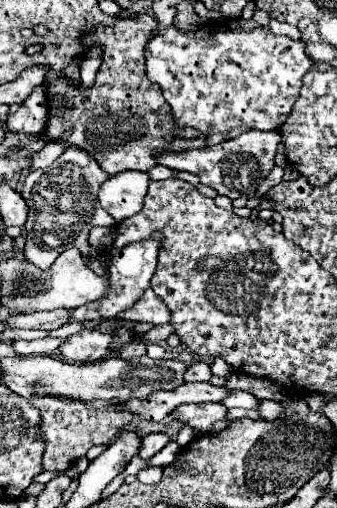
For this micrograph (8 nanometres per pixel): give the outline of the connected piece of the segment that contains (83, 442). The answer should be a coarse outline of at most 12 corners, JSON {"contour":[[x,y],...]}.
{"contour":[[33,397],[45,471],[65,471],[131,423],[113,405]]}

